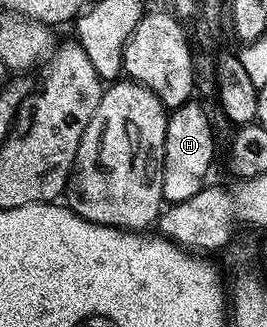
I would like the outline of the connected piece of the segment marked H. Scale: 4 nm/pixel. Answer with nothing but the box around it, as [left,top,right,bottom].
[162,99,216,204]

